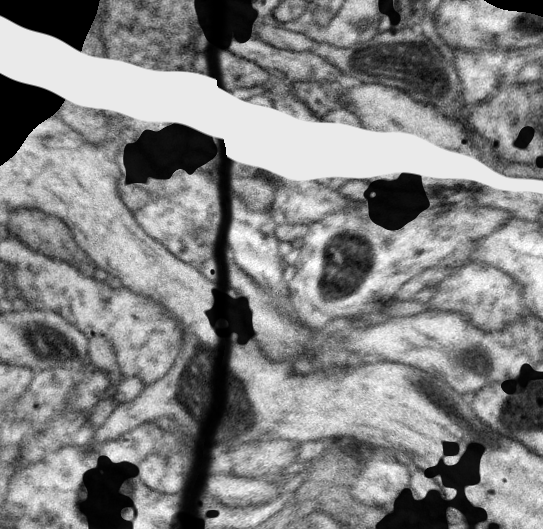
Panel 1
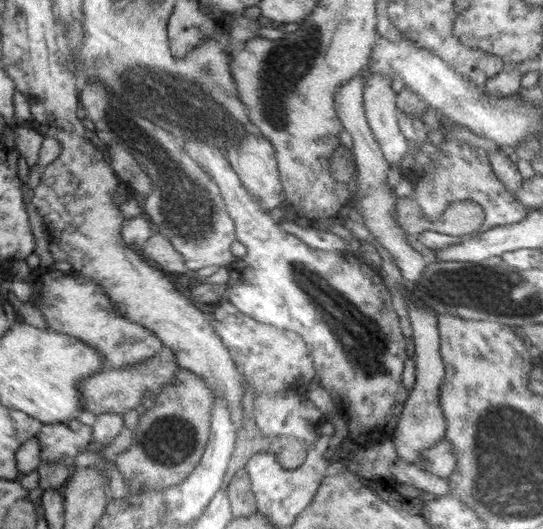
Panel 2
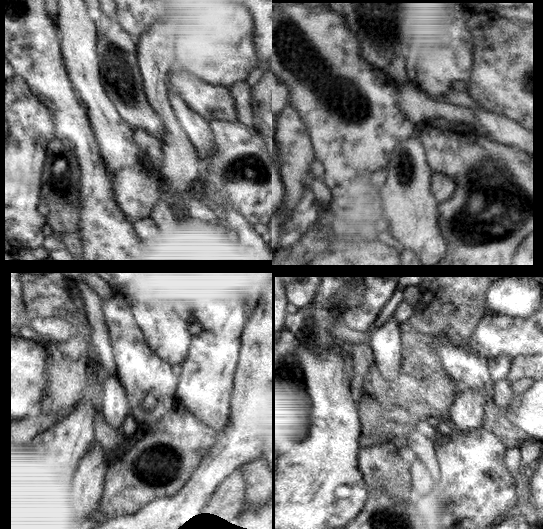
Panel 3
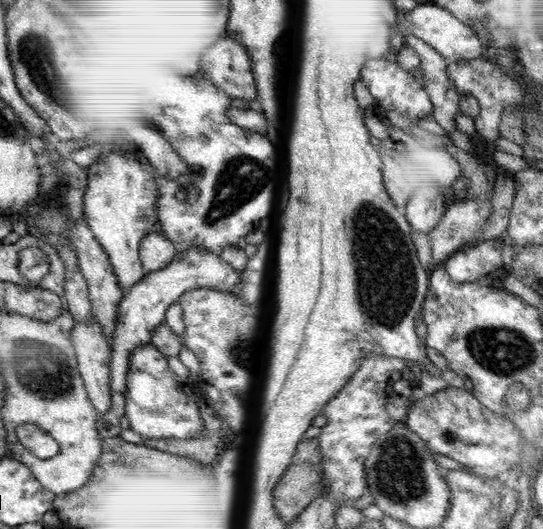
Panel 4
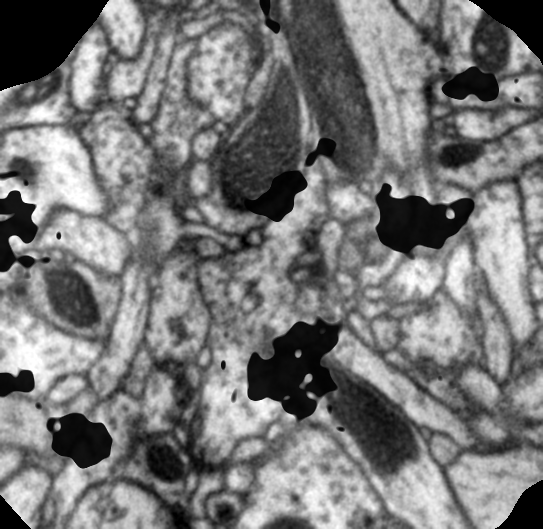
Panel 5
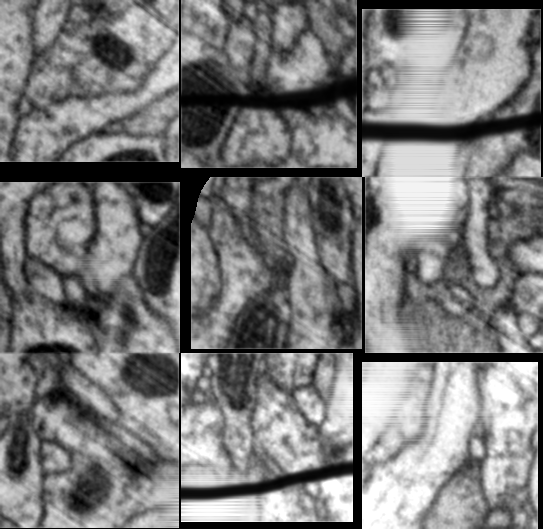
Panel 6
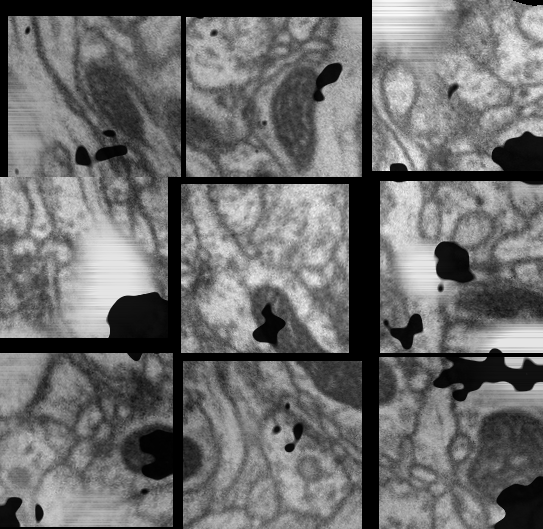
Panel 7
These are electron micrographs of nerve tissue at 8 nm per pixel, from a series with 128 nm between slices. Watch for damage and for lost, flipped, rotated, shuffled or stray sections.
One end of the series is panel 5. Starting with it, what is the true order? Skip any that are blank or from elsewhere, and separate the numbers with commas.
5, 2, 7, 3, 6, 1, 4

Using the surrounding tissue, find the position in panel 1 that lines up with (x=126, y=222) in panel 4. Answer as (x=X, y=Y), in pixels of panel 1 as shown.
(x=374, y=112)

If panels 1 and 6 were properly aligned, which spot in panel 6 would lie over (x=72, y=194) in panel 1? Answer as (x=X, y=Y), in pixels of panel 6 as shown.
(x=411, y=492)

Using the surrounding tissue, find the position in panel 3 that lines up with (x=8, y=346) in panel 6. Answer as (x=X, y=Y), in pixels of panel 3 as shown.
(x=186, y=166)

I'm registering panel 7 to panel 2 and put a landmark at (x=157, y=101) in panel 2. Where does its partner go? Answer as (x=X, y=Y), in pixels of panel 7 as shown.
(x=172, y=116)

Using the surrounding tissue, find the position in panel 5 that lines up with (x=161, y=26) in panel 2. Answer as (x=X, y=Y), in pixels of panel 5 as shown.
(x=381, y=46)

